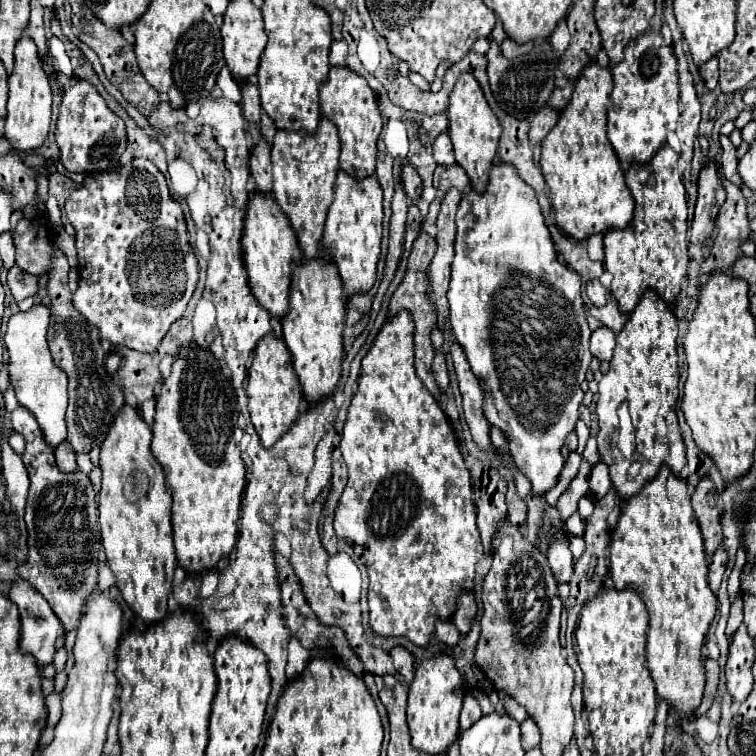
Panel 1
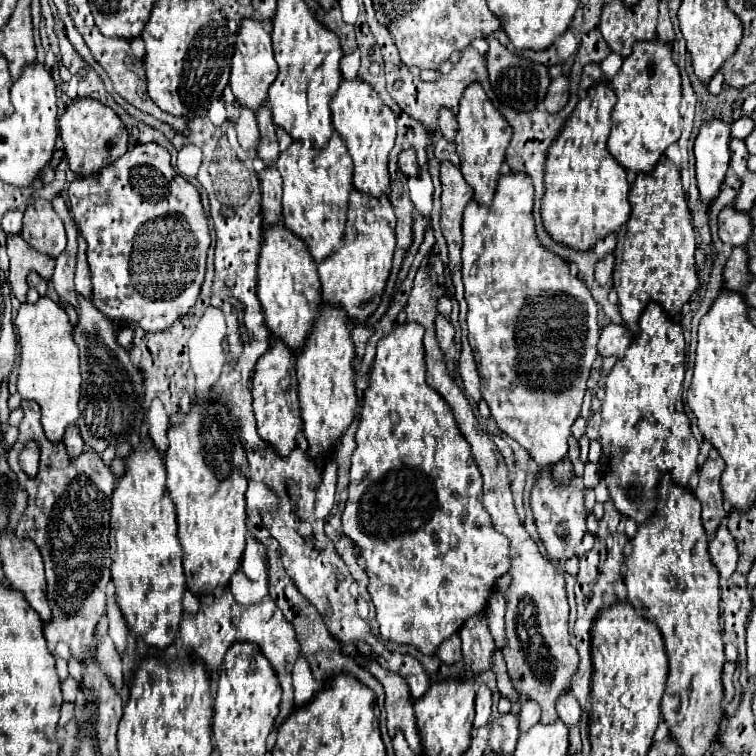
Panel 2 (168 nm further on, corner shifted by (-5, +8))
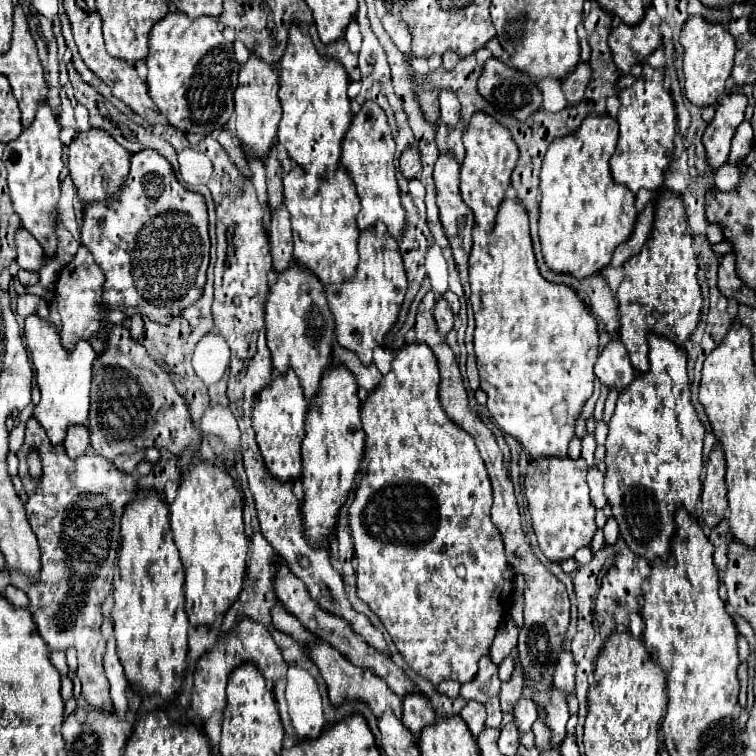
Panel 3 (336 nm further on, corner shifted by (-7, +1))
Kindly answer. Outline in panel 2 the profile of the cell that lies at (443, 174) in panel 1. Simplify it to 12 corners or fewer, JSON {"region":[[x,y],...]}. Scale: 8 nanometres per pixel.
{"region":[[438,137],[434,143],[434,155],[440,163],[450,161],[456,167],[460,157],[456,145]]}

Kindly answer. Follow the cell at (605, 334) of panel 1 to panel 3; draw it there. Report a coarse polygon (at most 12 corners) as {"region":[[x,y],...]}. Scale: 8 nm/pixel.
{"region":[[618,338],[598,356],[594,370],[608,390],[622,392],[636,378]]}

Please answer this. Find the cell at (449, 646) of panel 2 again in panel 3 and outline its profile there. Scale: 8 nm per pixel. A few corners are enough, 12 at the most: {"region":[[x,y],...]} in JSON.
{"region":[[444,680],[438,692],[448,698],[458,698],[460,684]]}

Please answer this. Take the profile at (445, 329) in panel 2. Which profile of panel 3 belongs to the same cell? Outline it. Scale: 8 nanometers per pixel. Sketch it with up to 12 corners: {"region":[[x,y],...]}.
{"region":[[444,296],[436,298],[434,318],[440,334],[446,334],[454,326],[448,302]]}

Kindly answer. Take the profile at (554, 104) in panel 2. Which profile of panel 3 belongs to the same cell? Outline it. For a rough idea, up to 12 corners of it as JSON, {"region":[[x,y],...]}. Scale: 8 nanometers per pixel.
{"region":[[580,62],[562,82],[568,104],[584,96],[590,64]]}

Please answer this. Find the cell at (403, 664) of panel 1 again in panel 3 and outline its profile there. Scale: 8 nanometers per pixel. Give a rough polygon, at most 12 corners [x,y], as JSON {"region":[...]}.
{"region":[[424,694],[404,698],[402,724],[418,742],[436,714]]}

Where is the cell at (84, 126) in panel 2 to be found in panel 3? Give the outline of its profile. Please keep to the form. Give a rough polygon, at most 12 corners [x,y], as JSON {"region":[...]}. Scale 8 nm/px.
{"region":[[92,128],[72,140],[70,178],[82,204],[128,176],[130,152]]}

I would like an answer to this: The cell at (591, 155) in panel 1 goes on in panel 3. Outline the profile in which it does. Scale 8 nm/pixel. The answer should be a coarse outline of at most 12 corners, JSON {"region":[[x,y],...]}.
{"region":[[588,116],[540,170],[546,266],[606,268],[638,212],[608,160],[618,124]]}

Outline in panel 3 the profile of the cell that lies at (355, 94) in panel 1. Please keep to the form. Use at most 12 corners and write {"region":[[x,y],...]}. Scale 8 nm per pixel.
{"region":[[366,102],[342,142],[358,228],[384,222],[400,242],[406,212],[384,110]]}

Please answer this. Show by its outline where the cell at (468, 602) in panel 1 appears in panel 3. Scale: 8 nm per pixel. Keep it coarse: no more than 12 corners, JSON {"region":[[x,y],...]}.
{"region":[[482,656],[476,676],[460,696],[486,704],[500,692],[500,678],[490,656]]}

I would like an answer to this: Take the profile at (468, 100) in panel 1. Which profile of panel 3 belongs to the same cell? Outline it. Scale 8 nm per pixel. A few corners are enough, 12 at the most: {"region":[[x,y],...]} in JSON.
{"region":[[484,112],[464,132],[460,196],[492,232],[518,148]]}

